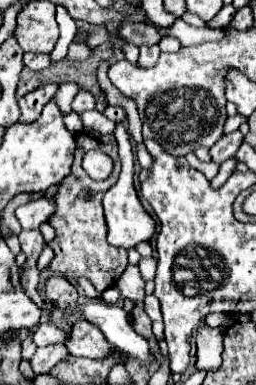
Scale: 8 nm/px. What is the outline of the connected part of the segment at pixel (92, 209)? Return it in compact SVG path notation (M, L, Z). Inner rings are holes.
M80 133L76 137L76 155L74 155L72 173L62 181L62 185L54 197L56 213L50 219L50 225L56 229L56 239L52 243L48 243L56 253L50 263L50 269L60 277L68 277L68 281L74 281L76 277L86 277L88 281L92 281L92 285L96 287L98 293L112 287L128 265L126 249L110 247L110 243L106 241L106 221L102 217L102 193L106 193L106 189L110 189L110 185L114 185L114 181L118 179L118 173L120 173L118 143L108 143L108 145L104 143L104 153L108 153L114 159L114 171L108 179L94 181L82 169L84 153L88 149L100 149L100 147L102 147L102 143L86 133Z

